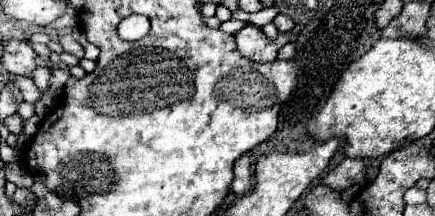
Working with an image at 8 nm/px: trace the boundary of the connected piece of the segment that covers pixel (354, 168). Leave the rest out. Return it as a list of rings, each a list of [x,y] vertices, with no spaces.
[[[345,158],[341,164],[337,164],[323,180],[329,188],[347,190],[355,184],[365,184],[365,162],[363,160],[351,160]]]

